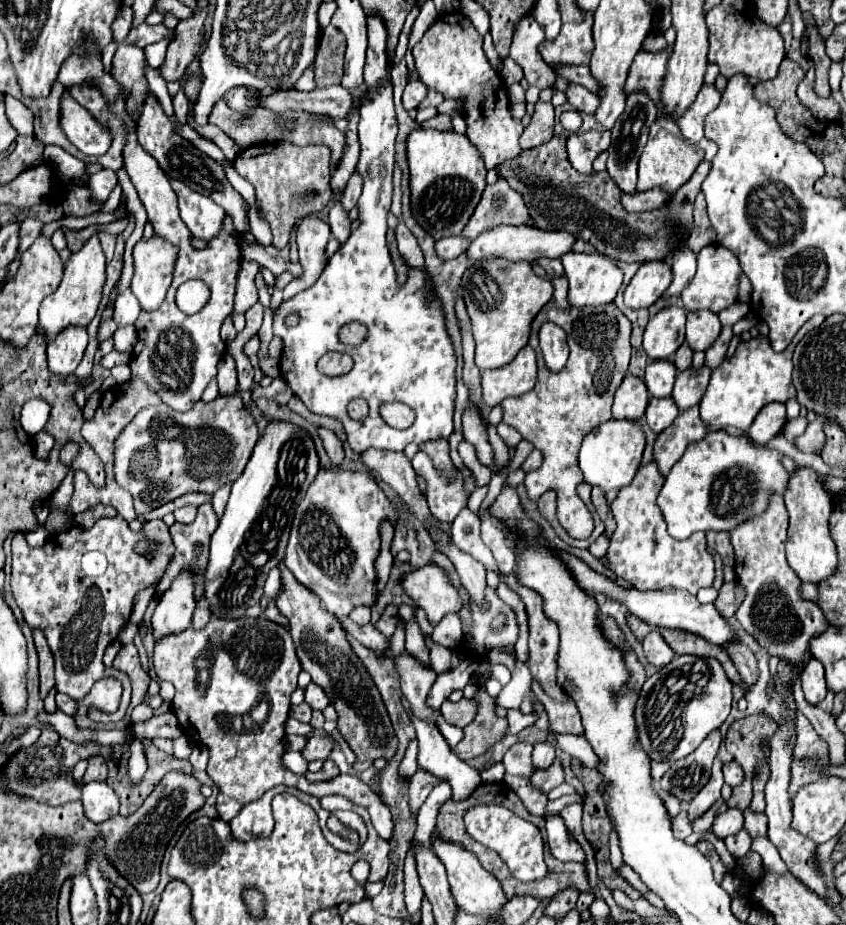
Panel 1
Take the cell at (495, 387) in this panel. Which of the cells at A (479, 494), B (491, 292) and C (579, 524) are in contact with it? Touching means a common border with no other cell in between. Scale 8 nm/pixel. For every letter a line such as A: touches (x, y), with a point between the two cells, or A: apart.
A: apart
B: touches (508, 363)
C: touches (535, 376)

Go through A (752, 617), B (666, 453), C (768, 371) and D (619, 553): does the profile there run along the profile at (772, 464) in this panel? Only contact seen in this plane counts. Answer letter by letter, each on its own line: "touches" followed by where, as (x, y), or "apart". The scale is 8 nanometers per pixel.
A: touches (760, 513)
B: touches (684, 453)
C: touches (714, 432)
D: touches (666, 521)

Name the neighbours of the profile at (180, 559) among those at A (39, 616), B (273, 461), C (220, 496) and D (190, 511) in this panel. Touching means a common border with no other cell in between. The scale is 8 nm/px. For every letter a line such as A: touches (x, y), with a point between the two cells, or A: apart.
A: touches (172, 555)
B: touches (207, 559)
C: touches (214, 509)
D: touches (192, 521)

